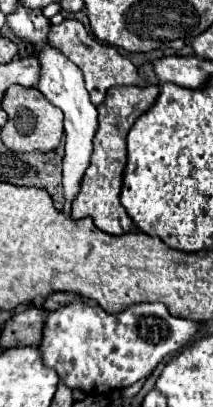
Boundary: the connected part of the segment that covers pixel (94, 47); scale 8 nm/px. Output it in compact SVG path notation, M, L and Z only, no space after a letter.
M67 19L63 21L61 25L51 25L51 31L47 35L47 43L55 49L59 49L65 57L69 57L69 61L73 61L81 71L83 71L83 79L85 79L85 89L91 97L91 103L95 107L99 107L99 103L103 103L105 99L105 93L115 87L115 85L147 85L147 81L139 75L139 69L129 61L125 59L115 47L109 47L109 45L103 45L99 43L85 27L83 23L79 21L73 21L73 19Z

